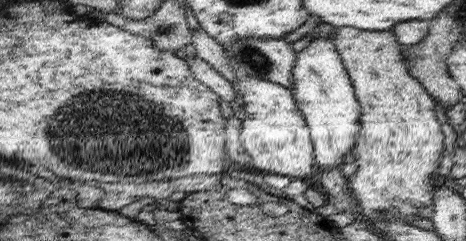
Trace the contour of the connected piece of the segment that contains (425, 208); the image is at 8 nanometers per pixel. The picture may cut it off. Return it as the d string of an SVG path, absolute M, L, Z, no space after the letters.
M346 27L346 29L340 29L340 35L338 35L338 49L342 49L342 57L345 58L346 67L349 69L350 75L353 77L353 83L357 90L357 97L362 97L362 106L365 109L365 115L362 117L362 135L360 141L357 143L358 147L355 149L356 156L358 157L359 170L356 175L353 175L351 180L351 187L354 193L358 197L358 201L363 207L363 215L368 220L377 221L402 221L402 223L408 223L405 221L406 216L416 216L424 219L431 219L433 215L434 197L436 197L437 187L434 182L435 177L439 177L438 166L441 164L444 151L444 134L442 134L441 124L436 117L436 111L434 111L434 101L432 97L426 93L426 89L422 87L420 81L410 75L406 63L404 63L404 55L402 55L402 49L398 45L398 39L392 31L366 31L366 29L356 29L356 27Z

